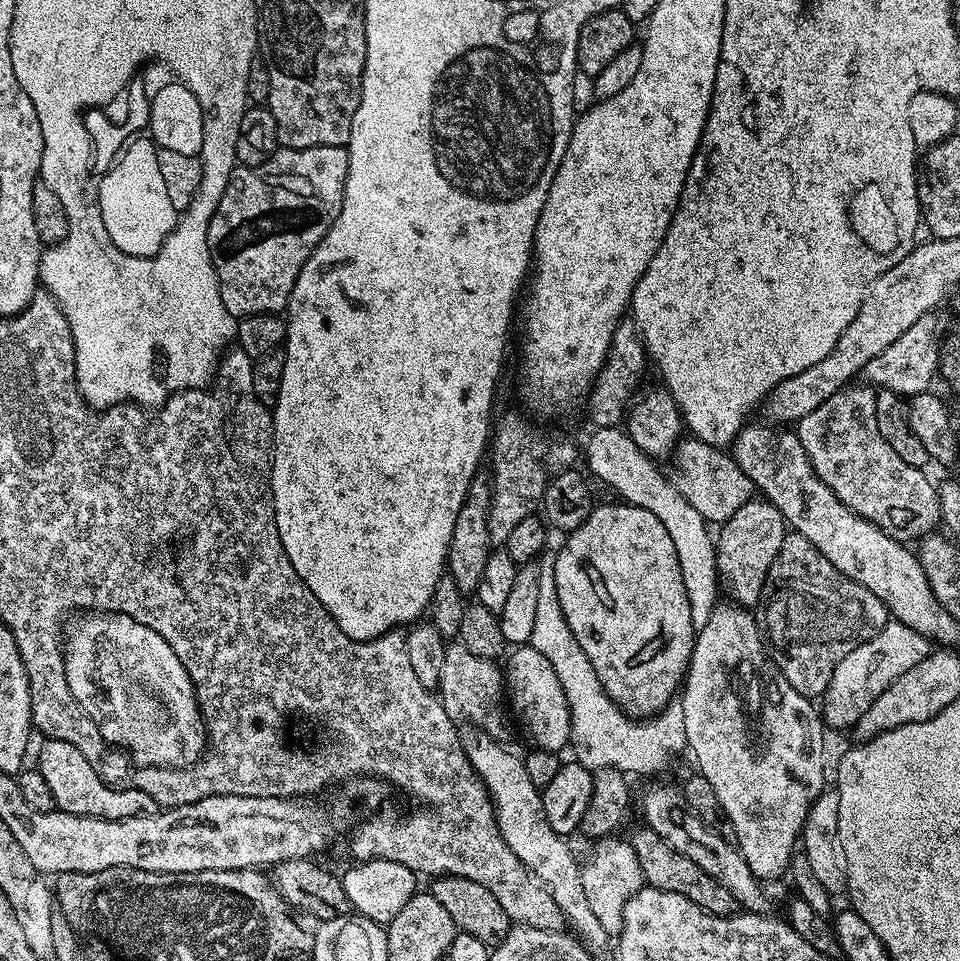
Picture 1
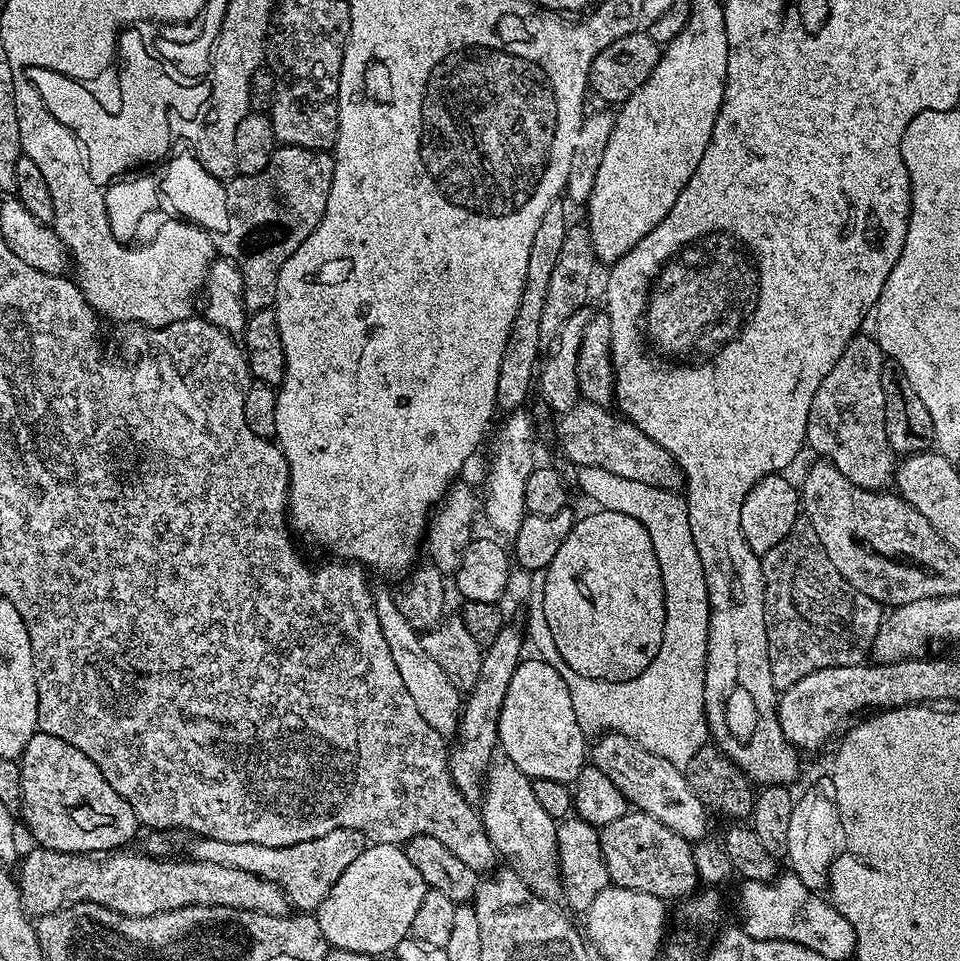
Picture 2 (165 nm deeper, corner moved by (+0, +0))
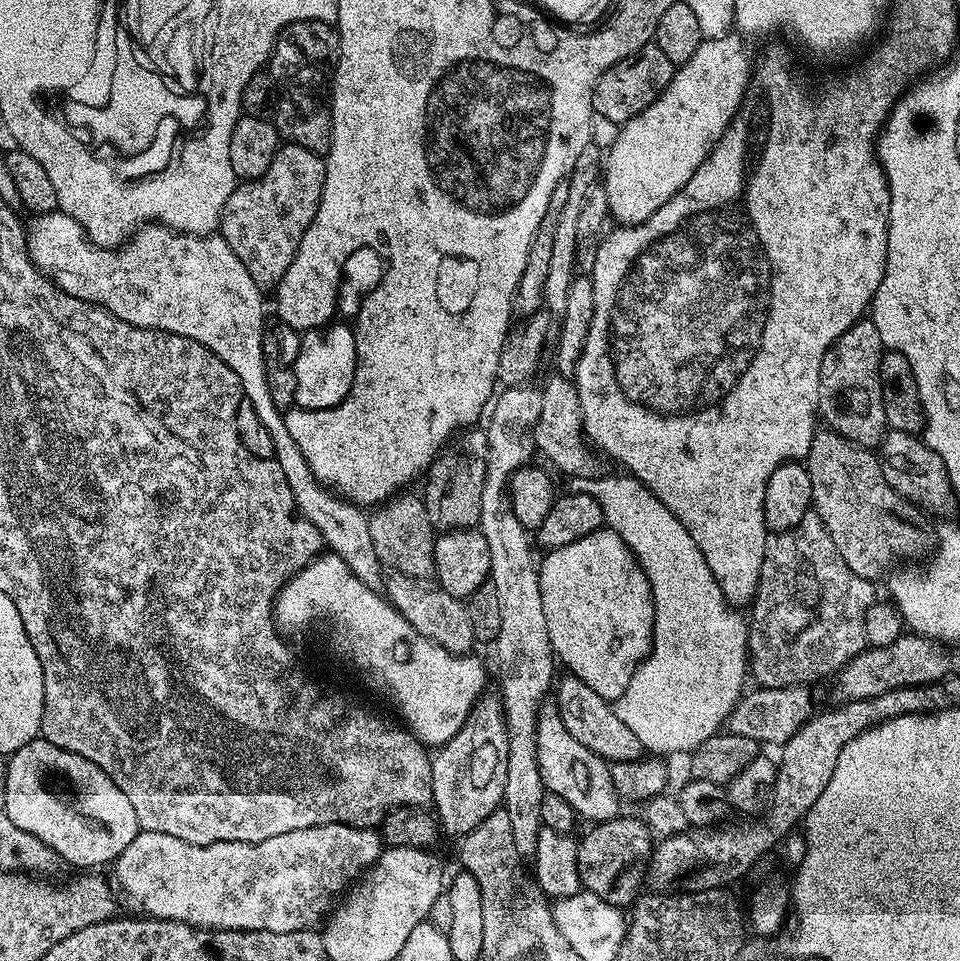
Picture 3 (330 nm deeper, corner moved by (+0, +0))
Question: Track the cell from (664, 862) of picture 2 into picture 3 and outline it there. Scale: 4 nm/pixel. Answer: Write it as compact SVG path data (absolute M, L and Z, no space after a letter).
M627 814L615 820L595 823L589 828L592 829L584 837L579 837L576 845L583 891L598 894L602 902L610 902L616 908L627 909L641 895L640 883L644 884L646 880L642 862L652 855L653 833L643 819L631 820Z

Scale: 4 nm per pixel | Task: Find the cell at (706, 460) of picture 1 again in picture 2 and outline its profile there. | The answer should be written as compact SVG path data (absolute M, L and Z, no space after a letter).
M578 402L569 412L563 413L559 420L556 436L560 439L560 448L565 458L575 466L598 466L602 470L610 470L610 474L618 474L618 478L634 478L634 482L646 482L646 486L655 488L676 490L679 484L681 487L682 473L676 467L672 455L615 411Z

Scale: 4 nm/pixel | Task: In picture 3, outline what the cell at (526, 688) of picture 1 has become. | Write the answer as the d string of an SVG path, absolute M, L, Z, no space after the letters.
M552 702L542 703L536 716L536 758L545 789L566 798L581 821L603 822L621 815L622 801L614 790L609 765L570 735Z

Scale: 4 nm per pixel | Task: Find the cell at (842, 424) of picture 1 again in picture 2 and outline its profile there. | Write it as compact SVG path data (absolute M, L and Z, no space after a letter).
M857 334L842 350L842 358L834 362L834 370L822 378L822 386L814 394L814 402L810 402L810 414L806 422L806 444L850 482L863 488L884 490L894 480L894 453L886 438L886 398L882 398L882 366L885 354L878 342L871 336Z

